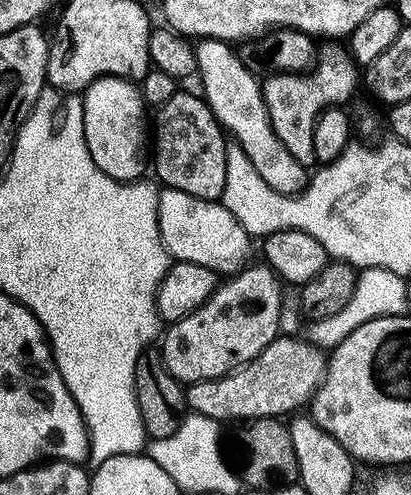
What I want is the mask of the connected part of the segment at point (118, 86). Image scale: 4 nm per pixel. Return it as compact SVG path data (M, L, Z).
M101 76L85 89L81 105L87 150L95 166L112 180L136 181L147 168L147 105L140 87L122 76Z

